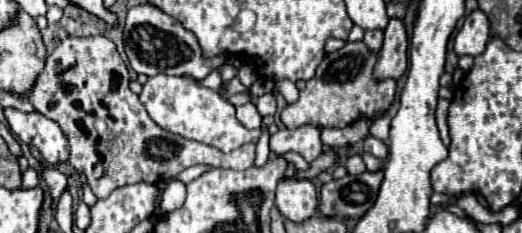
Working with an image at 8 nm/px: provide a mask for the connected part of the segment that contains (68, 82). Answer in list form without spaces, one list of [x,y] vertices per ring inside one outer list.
[[[67,37],[63,39],[57,49],[53,49],[47,55],[43,71],[37,75],[37,81],[33,83],[33,89],[29,93],[17,95],[23,101],[29,101],[39,113],[53,119],[63,133],[69,139],[71,147],[71,159],[69,163],[77,169],[77,173],[83,173],[87,179],[87,185],[99,199],[107,199],[109,193],[117,187],[131,185],[131,183],[157,183],[157,181],[171,181],[175,179],[183,169],[193,165],[211,165],[219,169],[247,169],[255,161],[255,145],[247,143],[231,153],[223,153],[215,147],[189,141],[185,137],[173,135],[165,129],[161,129],[145,111],[139,97],[129,89],[129,71],[119,57],[113,41],[107,37]]]

